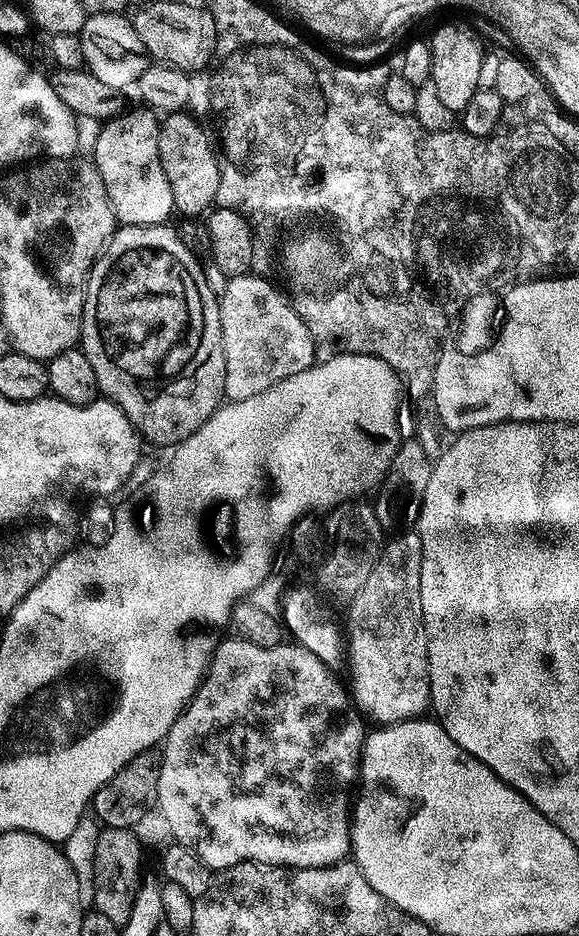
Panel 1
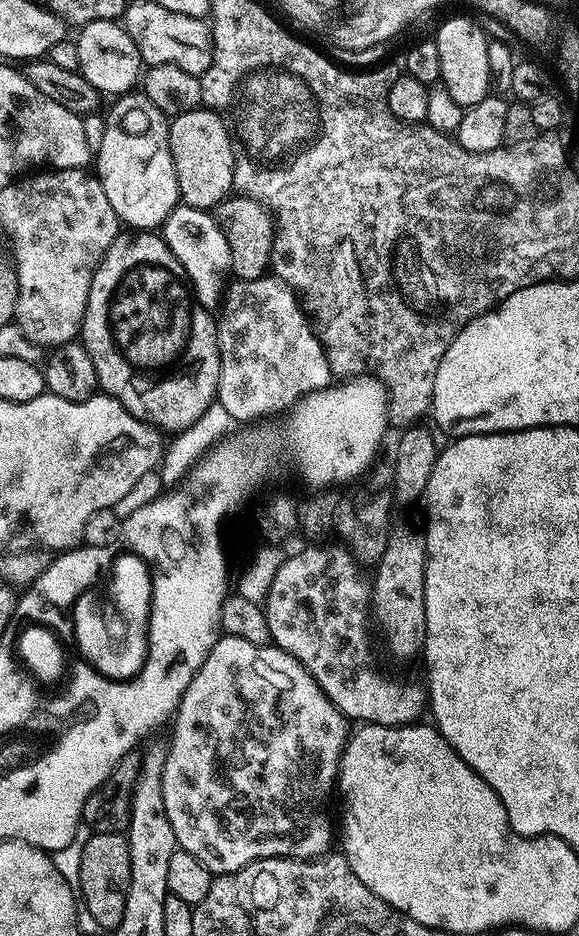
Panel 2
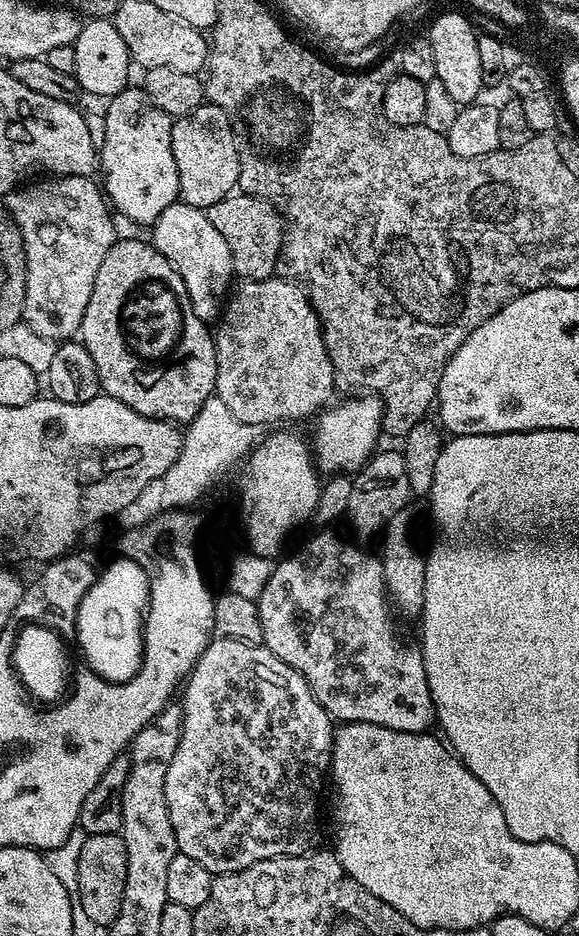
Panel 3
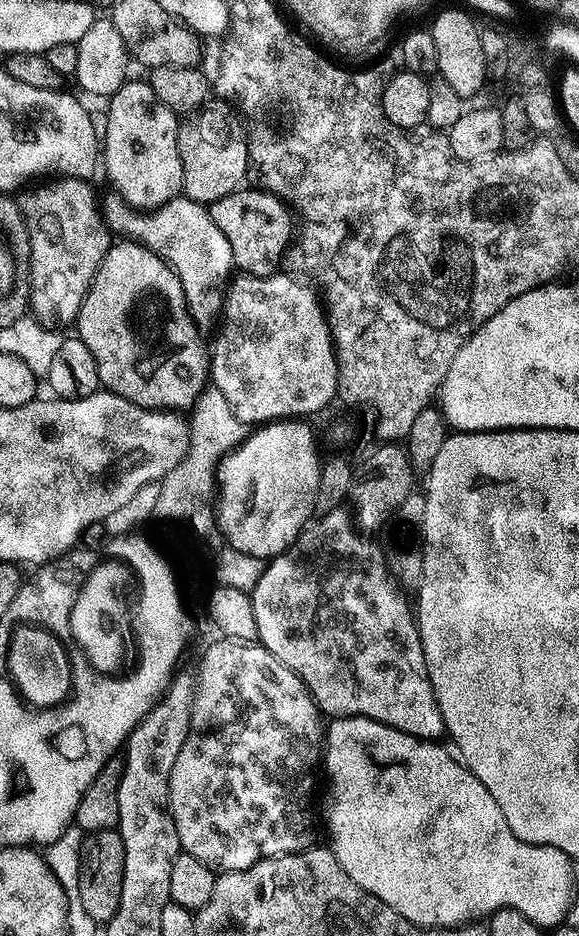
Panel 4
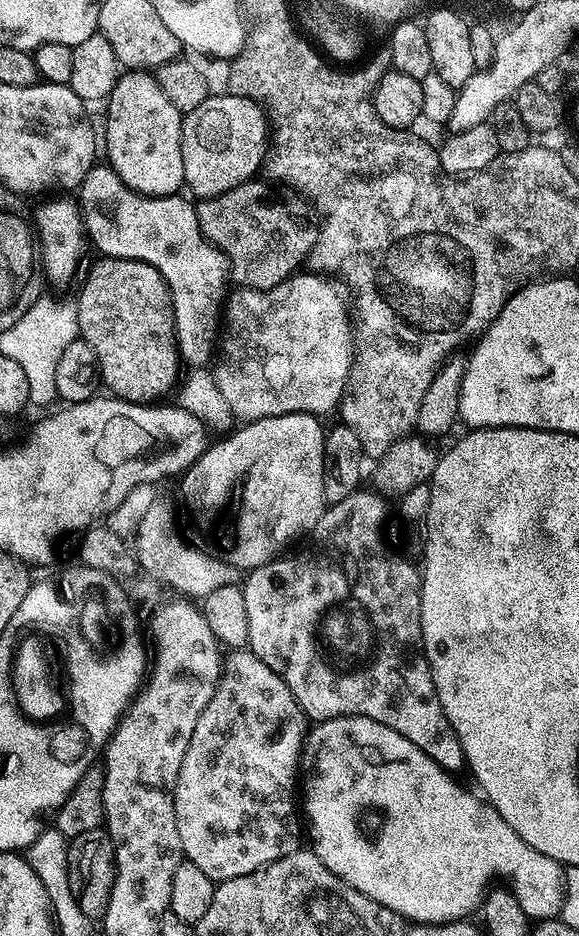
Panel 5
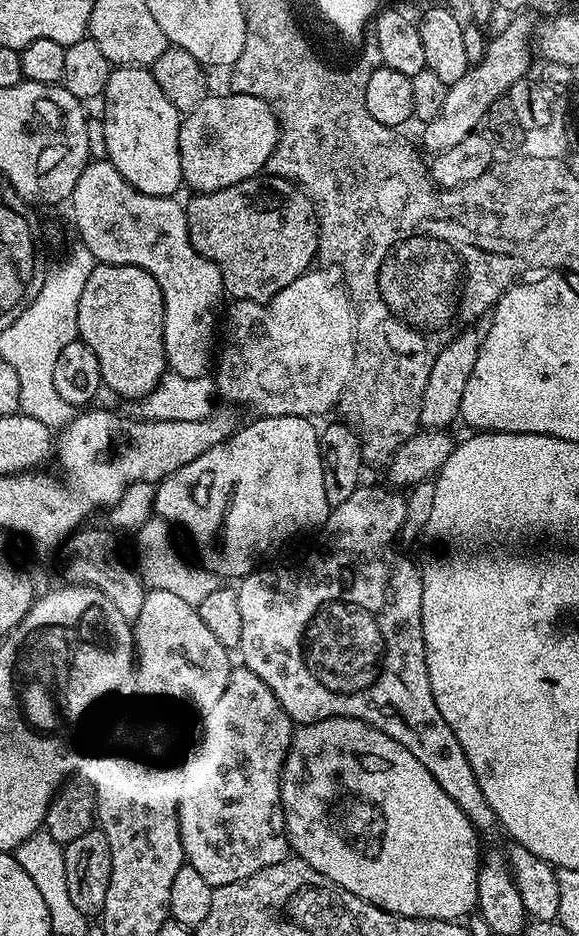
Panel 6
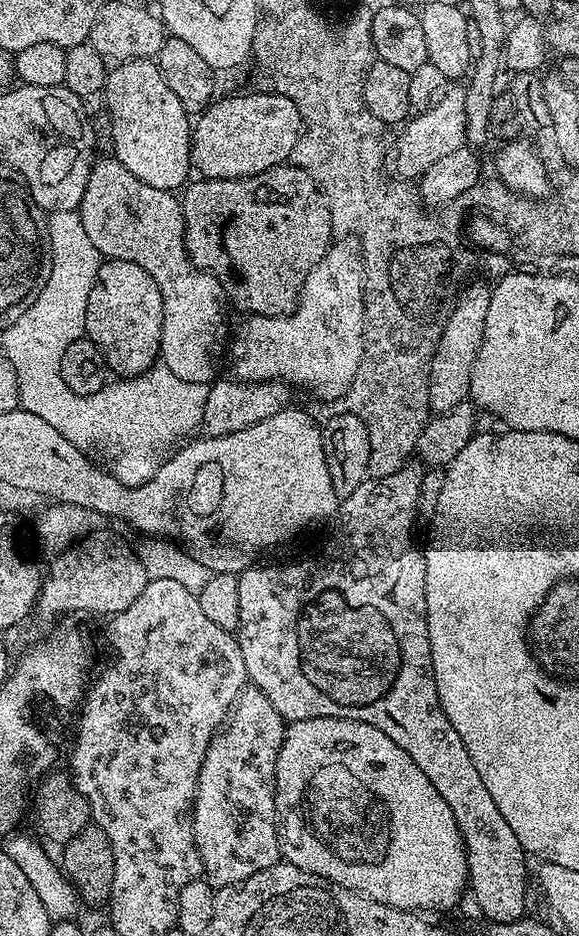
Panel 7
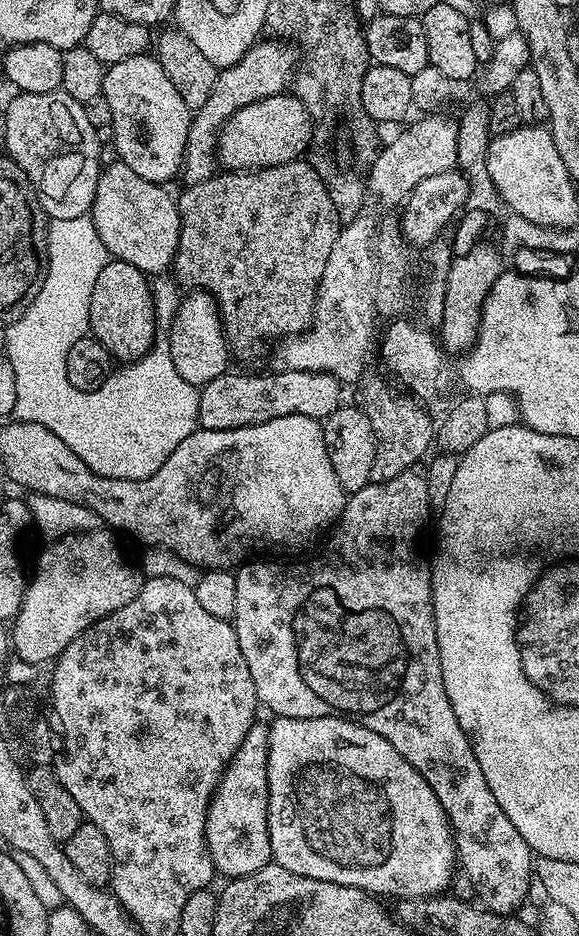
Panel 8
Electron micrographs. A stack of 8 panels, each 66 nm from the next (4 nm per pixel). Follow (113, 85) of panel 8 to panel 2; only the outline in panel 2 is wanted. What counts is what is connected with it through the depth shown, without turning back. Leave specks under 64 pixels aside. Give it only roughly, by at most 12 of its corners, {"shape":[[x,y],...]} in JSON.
{"shape":[[111,101],[94,152],[114,214],[156,230],[181,203],[164,113]]}

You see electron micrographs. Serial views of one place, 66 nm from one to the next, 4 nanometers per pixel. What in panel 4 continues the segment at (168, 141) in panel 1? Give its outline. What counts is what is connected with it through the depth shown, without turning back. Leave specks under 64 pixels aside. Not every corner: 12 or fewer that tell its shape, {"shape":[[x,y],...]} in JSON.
{"shape":[[209,103],[180,120],[183,195],[205,206],[250,172],[245,121]]}

